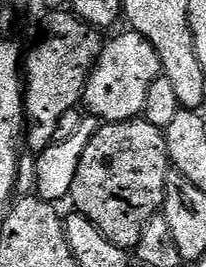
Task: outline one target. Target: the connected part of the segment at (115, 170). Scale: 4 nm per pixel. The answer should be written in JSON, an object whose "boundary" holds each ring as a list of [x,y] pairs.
{"boundary":[[[135,118],[115,124],[106,122],[88,142],[80,158],[80,166],[76,166],[76,178],[70,187],[68,200],[69,203],[74,203],[73,211],[88,218],[88,222],[92,222],[92,226],[96,226],[96,230],[100,230],[100,234],[108,238],[108,242],[133,250],[140,242],[140,230],[144,230],[144,222],[159,215],[164,202],[166,177],[171,171],[163,129],[152,126],[145,118]]]}

